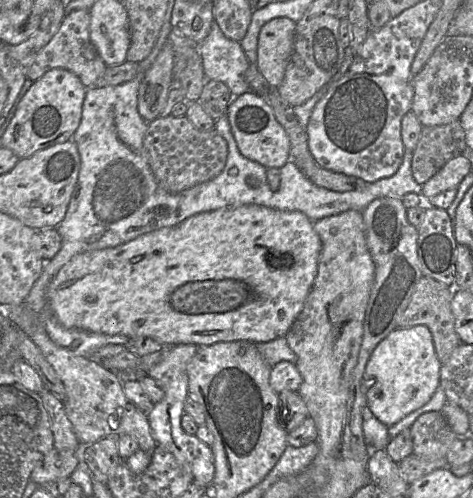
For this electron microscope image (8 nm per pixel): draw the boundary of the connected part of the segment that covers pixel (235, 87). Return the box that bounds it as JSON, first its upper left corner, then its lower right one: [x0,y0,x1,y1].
[198,19,251,101]

